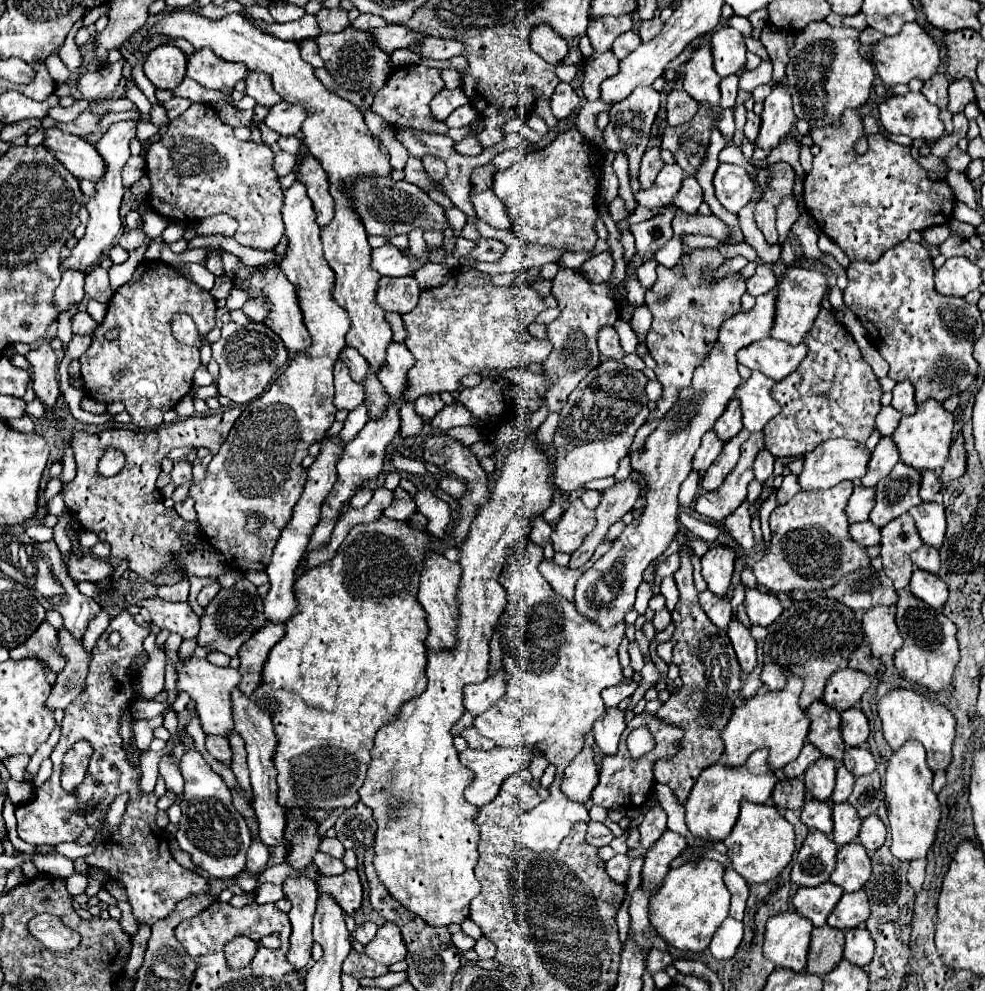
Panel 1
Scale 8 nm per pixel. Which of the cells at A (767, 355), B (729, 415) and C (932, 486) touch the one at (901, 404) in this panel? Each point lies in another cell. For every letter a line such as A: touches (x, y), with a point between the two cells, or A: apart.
A: apart
B: apart
C: apart

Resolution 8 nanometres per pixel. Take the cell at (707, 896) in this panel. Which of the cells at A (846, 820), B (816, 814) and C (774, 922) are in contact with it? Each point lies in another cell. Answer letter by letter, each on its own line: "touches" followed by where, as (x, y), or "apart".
A: apart
B: apart
C: apart

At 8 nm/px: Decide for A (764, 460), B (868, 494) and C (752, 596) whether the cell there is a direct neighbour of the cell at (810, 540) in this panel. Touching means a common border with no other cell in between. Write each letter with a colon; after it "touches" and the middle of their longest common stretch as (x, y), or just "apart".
A: apart
B: touches (844, 506)
C: touches (766, 590)

